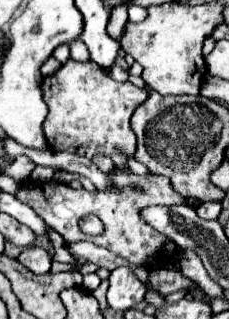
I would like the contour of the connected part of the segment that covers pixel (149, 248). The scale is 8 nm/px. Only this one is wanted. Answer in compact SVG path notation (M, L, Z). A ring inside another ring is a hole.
M123 167L113 168L109 172L113 184L118 190L95 190L89 192L85 188L73 190L67 184L49 180L49 182L25 182L21 184L21 190L17 198L31 206L45 222L49 228L59 232L67 244L89 240L97 246L103 246L123 258L127 258L135 266L143 266L149 258L155 258L155 262L165 264L169 256L165 256L165 244L171 242L165 234L159 234L153 226L147 226L143 218L139 218L139 210L147 206L177 206L177 204L187 204L187 198L177 194L171 186L171 180L167 176L157 176L157 174L134 174L131 171L124 171ZM85 214L97 214L105 226L103 234L99 236L89 236L83 234L79 228L79 220Z

